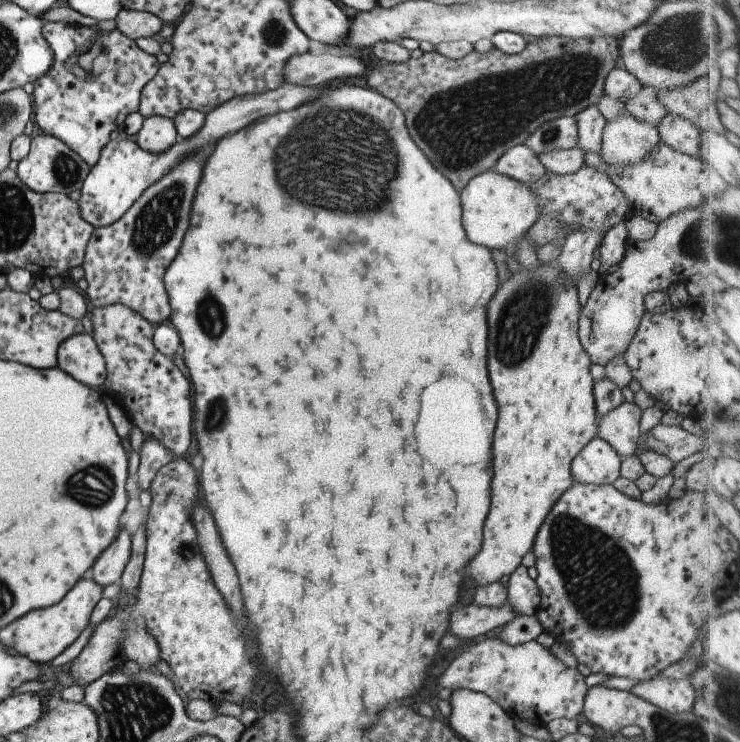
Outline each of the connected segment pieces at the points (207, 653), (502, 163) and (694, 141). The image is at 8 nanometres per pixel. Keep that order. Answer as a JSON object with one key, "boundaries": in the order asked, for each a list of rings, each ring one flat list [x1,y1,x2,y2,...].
{"boundaries":[[[183,455,165,464,153,478,148,489,151,504,144,521,144,560,136,599,129,609,106,617,72,662,68,674,79,687,111,670,112,658,123,655,125,634,132,623,141,622,144,632,154,639,174,685,187,696,202,696,216,705,223,701,241,705,253,692,257,660,245,646,243,626,231,618,212,582,192,522,200,494,197,472]],[[524,145,510,147,496,162,492,168,498,174,510,177,517,181,536,181,537,177,544,177,551,171,547,171,538,161,535,154]],[[665,114,664,118,655,126,659,142,669,146,676,152,685,153,693,157,699,156,699,142,701,131,690,121,681,120,679,116]]]}

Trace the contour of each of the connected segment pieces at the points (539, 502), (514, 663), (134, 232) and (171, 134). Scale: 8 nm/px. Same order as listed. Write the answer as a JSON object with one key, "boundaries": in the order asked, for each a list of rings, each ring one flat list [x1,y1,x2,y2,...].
{"boundaries":[[[537,264,529,272,521,270,513,276,513,280,505,280,499,284,495,295,488,304,487,308,487,370,489,370,489,380,493,388,493,398,497,404,497,426,493,434,493,458,491,458,491,502,489,502,489,512,483,524,483,540,479,552,469,560,467,564,467,574,475,584,486,586,493,582,498,582,503,576,510,576,520,565,521,559,527,552,532,552,537,532,541,524,547,517,549,510,555,505,555,502,568,490,573,484,573,478,570,472,570,465,577,457,577,454,597,436,597,414,594,406,592,394,592,378,589,375,590,361,581,347,578,340,578,315,581,306,578,304,577,290,571,279,565,277,562,272,559,273,553,264]],[[493,638,493,640,492,639,481,640,479,644,473,644,473,646,469,646,469,648,462,648,462,649,463,651,459,652,459,656,457,656,457,658,453,658,453,660,449,662,449,666,447,666,447,674,445,674,445,670,443,670,443,674,439,676,439,680,437,680,437,682,439,682,439,684,437,684,437,687,439,687,439,689,442,688,451,689,454,684,459,689,468,689,471,691,481,692,482,694,494,698,497,707,500,707,506,714,509,714,509,717,511,717,512,719,525,721,527,723,533,723,534,725,537,726,539,725,545,726,551,720,554,719,561,719,561,718,575,719,575,720,581,719,583,702,586,693,588,692,586,684,584,682,584,678,581,676,581,674,577,672,577,670,565,667,555,657,549,654,547,648,543,648,543,646,537,644,537,642,530,641,516,646,508,646,507,644,501,643,499,638,498,639]],[[199,149,181,159,174,167,162,175,155,183,147,186,131,207,109,227,96,227,85,248,82,268,87,289,85,296,93,307,120,303,136,314,144,317,154,326,167,322,170,318,168,295,163,287,163,274,169,262,175,258,181,238,189,226,191,204,202,176,209,150]],[[158,115,143,119,141,129,132,138,140,150,150,154,169,151,178,140,172,120]]]}

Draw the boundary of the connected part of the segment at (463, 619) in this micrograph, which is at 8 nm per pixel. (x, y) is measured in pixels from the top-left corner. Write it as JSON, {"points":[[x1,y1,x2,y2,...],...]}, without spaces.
{"points":[[507,602,500,608,484,608,476,606,474,603,463,608,453,610,447,620,447,630,463,640,470,640,476,636,481,636,497,626,503,627,509,623,515,614,508,606]]}

